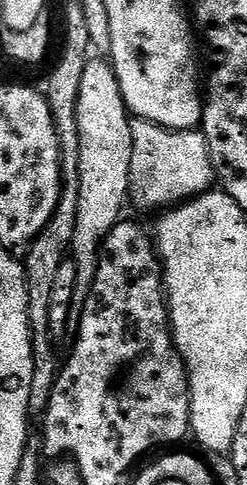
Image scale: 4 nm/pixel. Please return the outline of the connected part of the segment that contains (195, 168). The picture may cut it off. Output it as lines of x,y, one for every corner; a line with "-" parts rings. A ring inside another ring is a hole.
132,117
132,156
129,175
129,200
153,210
184,203
207,192
216,181
205,133
200,129
175,131
141,117

